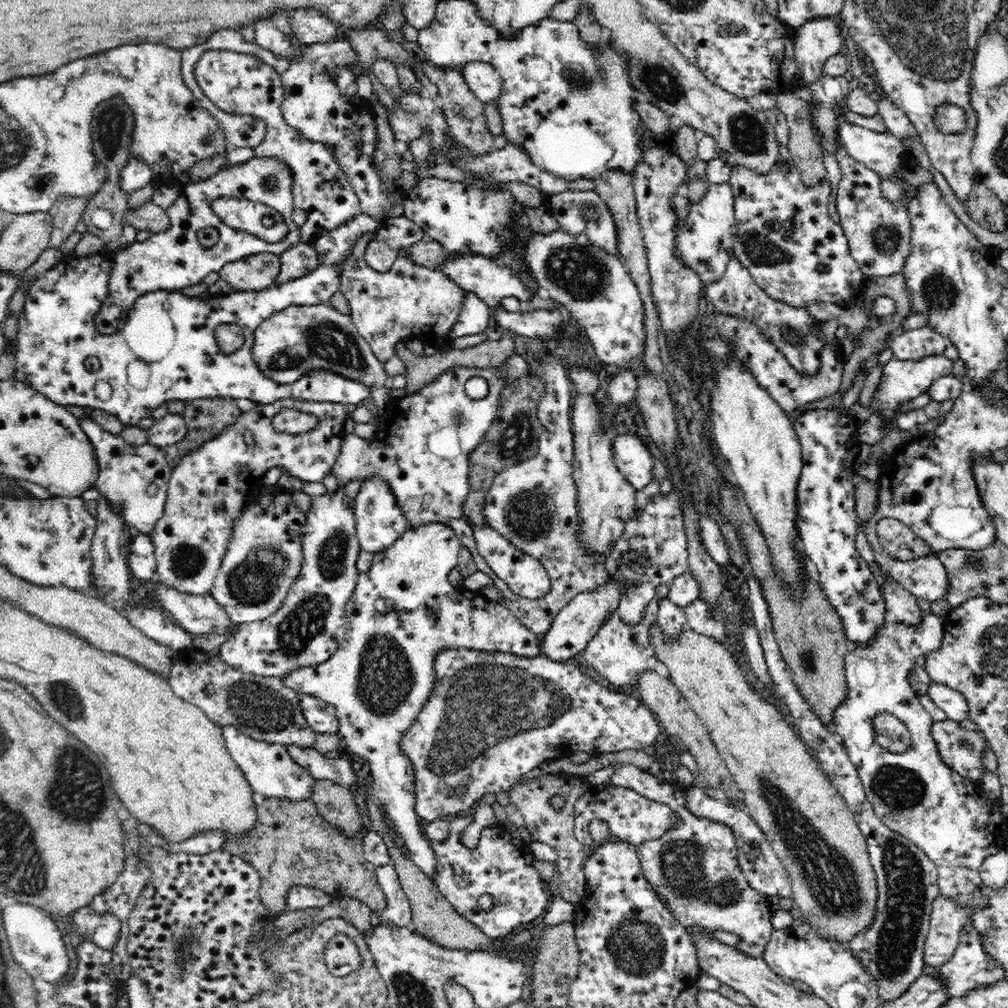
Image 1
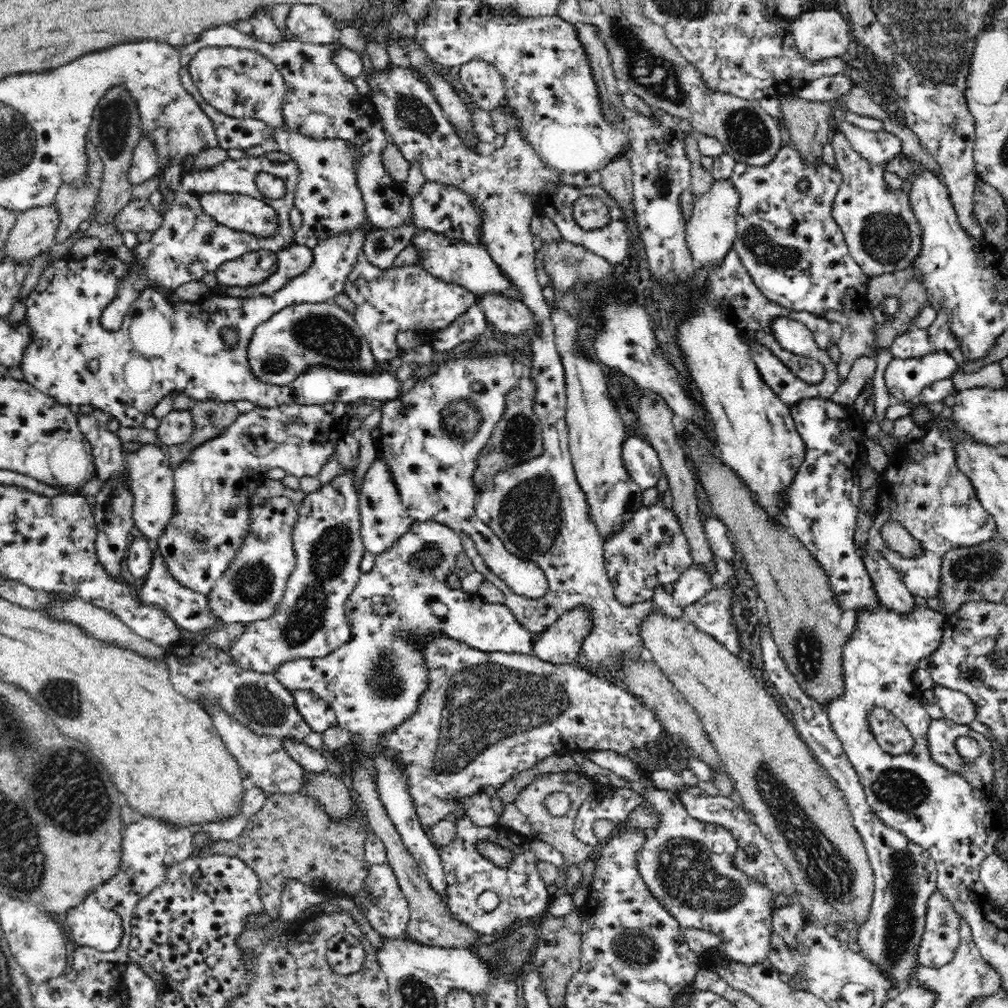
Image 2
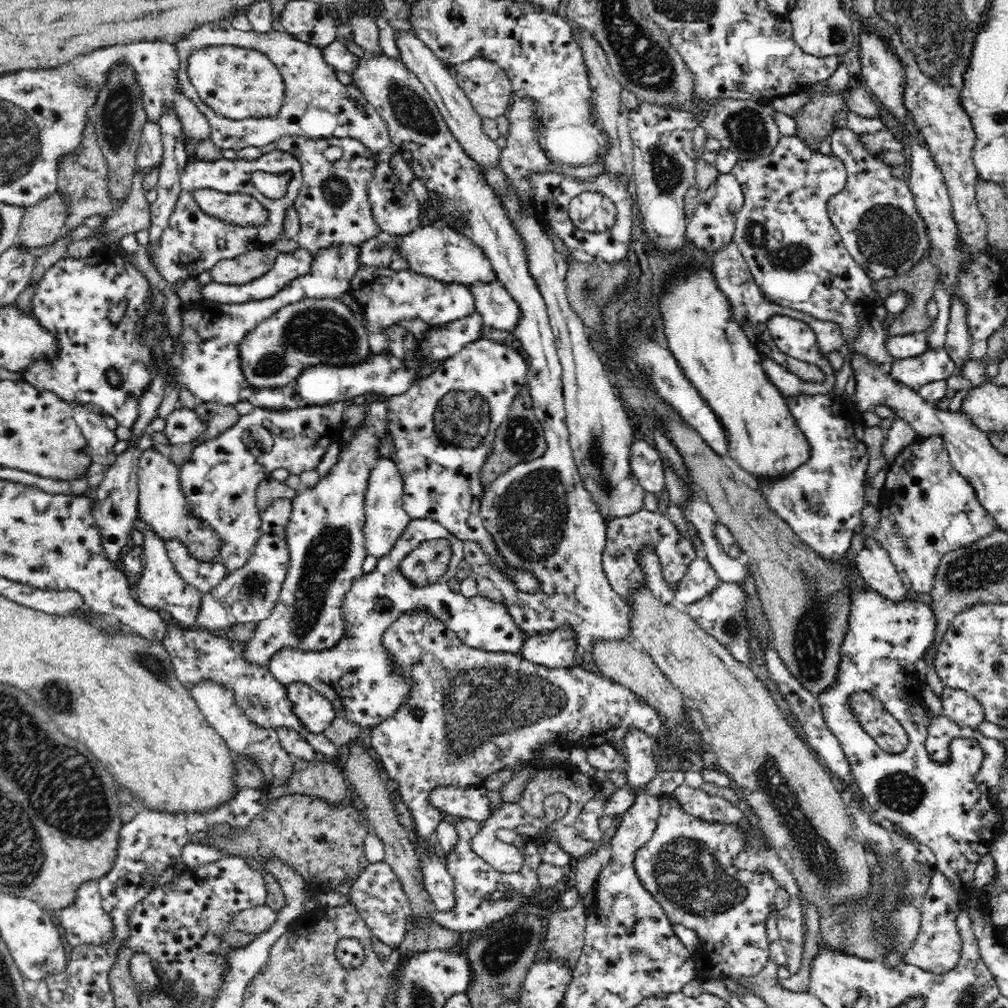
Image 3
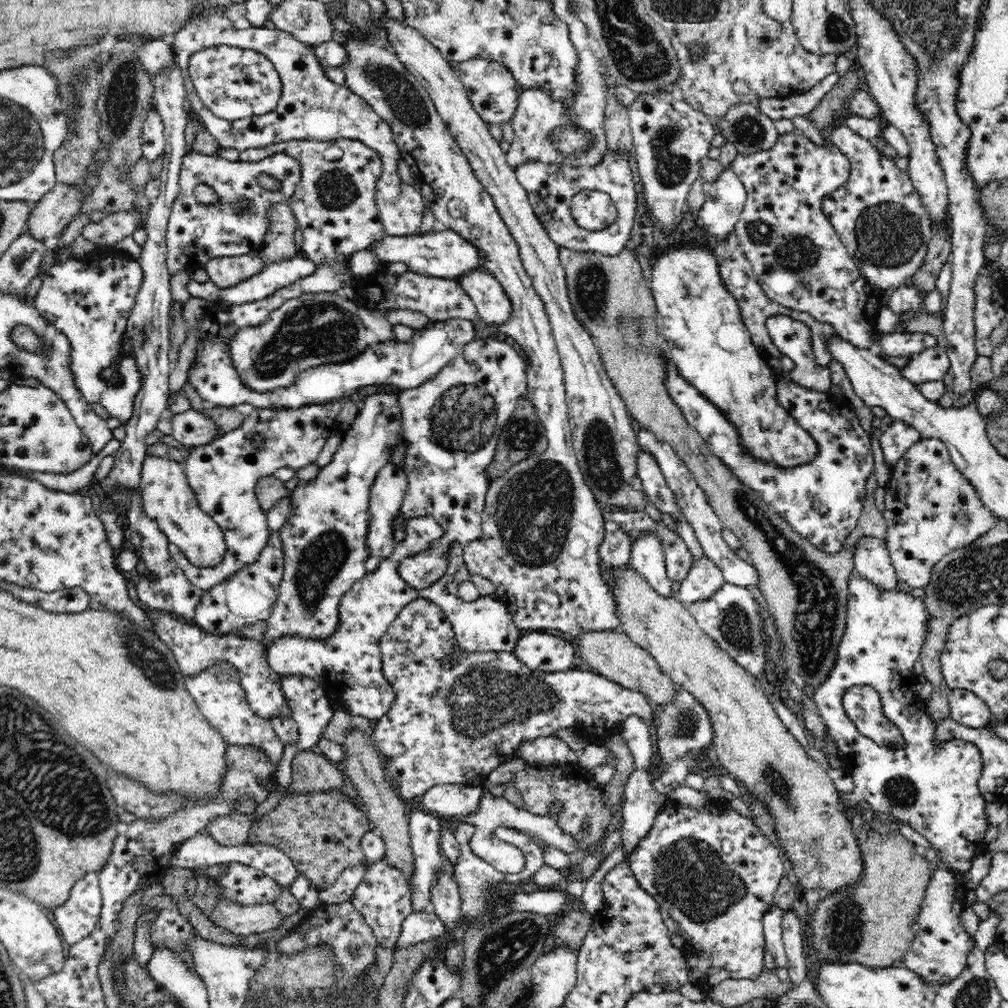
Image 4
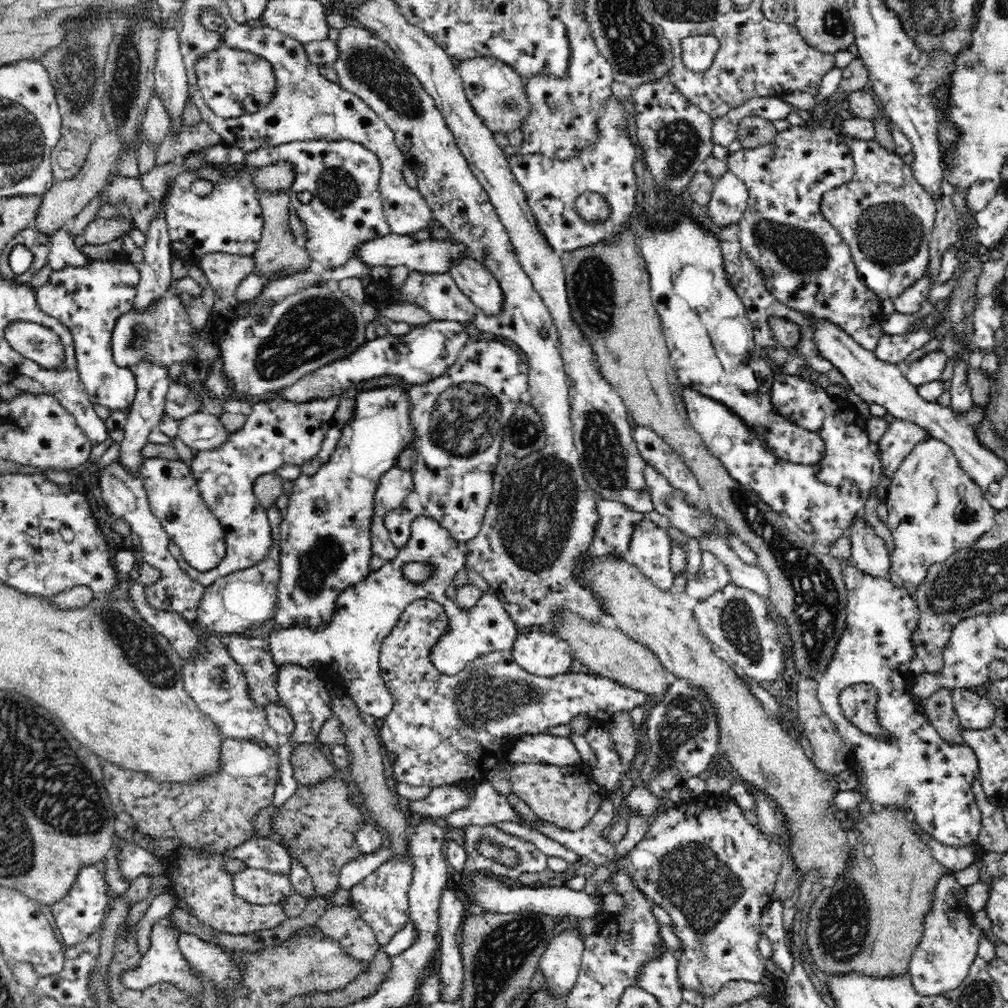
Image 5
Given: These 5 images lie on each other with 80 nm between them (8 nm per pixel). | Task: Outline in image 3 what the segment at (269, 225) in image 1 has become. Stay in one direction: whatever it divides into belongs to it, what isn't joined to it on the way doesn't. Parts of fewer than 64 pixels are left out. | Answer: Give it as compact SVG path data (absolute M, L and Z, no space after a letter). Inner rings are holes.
M197 188L192 195L202 211L228 224L258 227L267 221L268 211L248 194L226 194L212 188Z

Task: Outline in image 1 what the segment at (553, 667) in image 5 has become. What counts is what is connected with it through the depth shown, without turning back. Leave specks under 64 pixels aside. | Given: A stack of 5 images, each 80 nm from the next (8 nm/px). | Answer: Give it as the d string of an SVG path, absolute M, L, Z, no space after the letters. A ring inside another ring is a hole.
M609 577L593 589L576 594L575 598L552 621L549 632L541 637L539 641L541 654L556 662L566 662L576 654L582 653L586 645L596 636L598 629L617 612L626 590L628 590L628 583L624 579Z

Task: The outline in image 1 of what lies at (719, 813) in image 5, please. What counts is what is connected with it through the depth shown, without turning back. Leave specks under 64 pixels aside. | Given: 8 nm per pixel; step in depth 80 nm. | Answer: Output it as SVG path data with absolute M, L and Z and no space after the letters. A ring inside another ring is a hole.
M630 763L612 764L615 773L611 783L617 787L631 788L642 796L667 804L681 822L682 832L664 834L660 838L636 845L637 857L641 861L642 874L657 891L665 906L685 927L701 925L710 931L724 930L740 937L738 951L748 956L763 958L764 947L770 941L773 912L766 895L750 887L750 883L739 867L734 833L729 826L694 816L686 806L683 785L668 783L648 771Z

